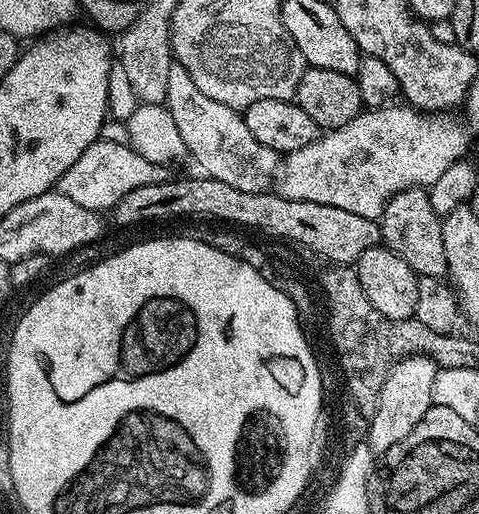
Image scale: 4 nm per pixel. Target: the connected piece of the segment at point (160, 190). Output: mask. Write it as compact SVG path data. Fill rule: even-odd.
M198 176L188 181L168 179L137 187L137 191L129 191L129 195L119 201L113 216L123 225L135 225L138 221L167 221L170 217L216 217L219 221L248 225L271 237L292 241L336 266L350 266L362 253L380 244L379 222L365 219L365 215L353 215L353 211L341 211L341 207L329 207L325 203L294 201L279 196L275 191L241 191L212 177Z

